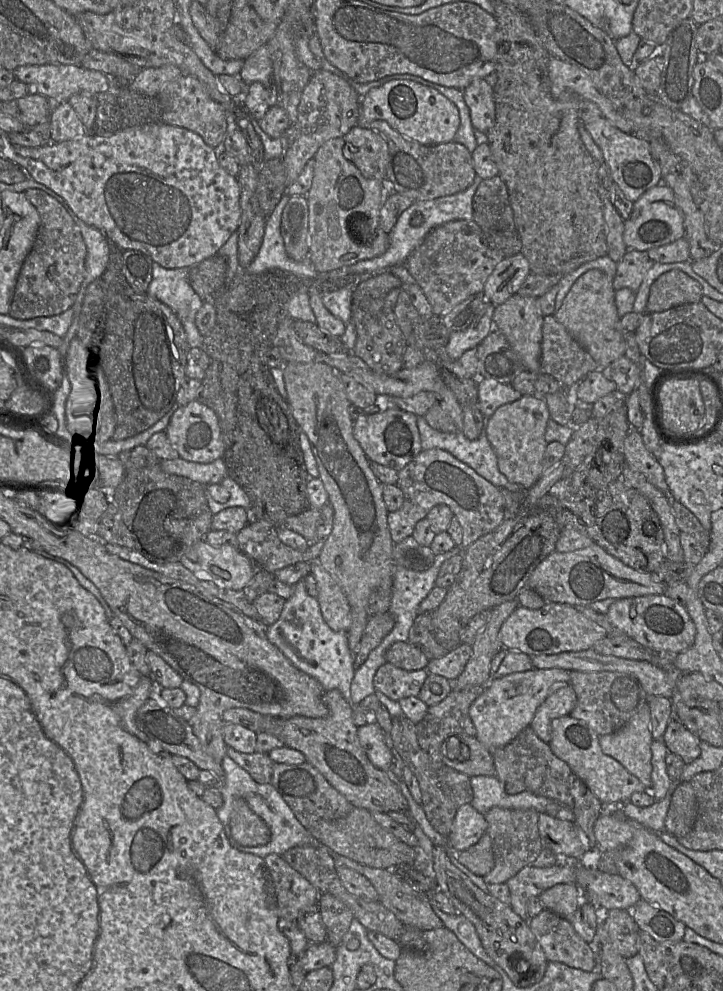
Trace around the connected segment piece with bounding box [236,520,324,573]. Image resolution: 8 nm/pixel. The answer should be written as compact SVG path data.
M265 520L247 524L236 537L239 551L253 561L257 570L269 573L298 562L317 560L324 544L324 540L317 540L304 551L293 549L280 541L277 527Z

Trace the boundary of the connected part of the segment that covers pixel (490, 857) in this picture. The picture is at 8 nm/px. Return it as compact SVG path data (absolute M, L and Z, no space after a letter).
M484 833L476 844L457 852L457 860L477 876L484 877L489 874L494 867L494 853L490 836Z

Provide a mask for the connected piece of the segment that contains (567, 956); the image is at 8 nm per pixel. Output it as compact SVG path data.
M544 909L528 923L548 961L586 972L594 970L596 964L590 943L576 933L570 921Z

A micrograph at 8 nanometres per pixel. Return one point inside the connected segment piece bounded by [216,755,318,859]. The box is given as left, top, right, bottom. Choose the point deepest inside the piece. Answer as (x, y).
(287, 832)

